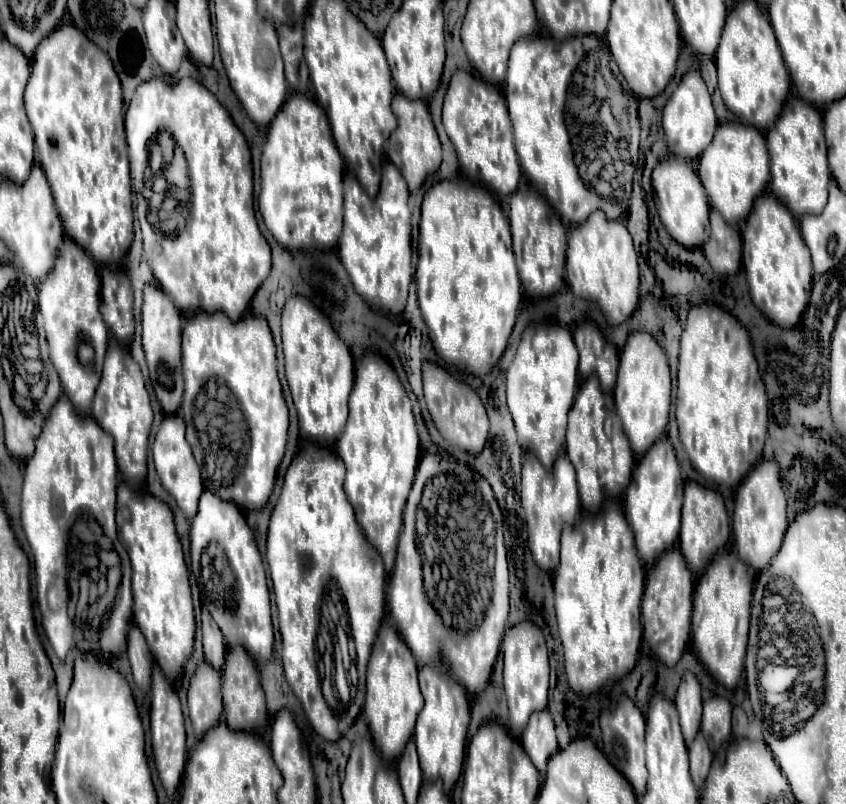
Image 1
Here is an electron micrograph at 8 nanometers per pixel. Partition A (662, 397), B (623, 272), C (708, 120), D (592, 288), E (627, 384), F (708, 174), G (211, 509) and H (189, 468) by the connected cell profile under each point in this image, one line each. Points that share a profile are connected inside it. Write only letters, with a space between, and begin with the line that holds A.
A E
B D
C
F
G
H

